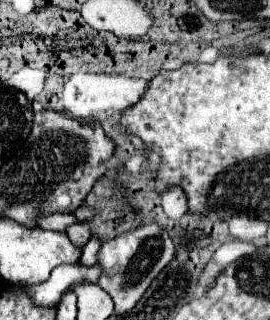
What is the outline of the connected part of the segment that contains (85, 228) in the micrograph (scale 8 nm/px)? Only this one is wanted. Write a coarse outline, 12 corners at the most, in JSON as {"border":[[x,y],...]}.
{"border":[[74,223],[66,229],[70,241],[78,247],[90,239],[90,225]]}

